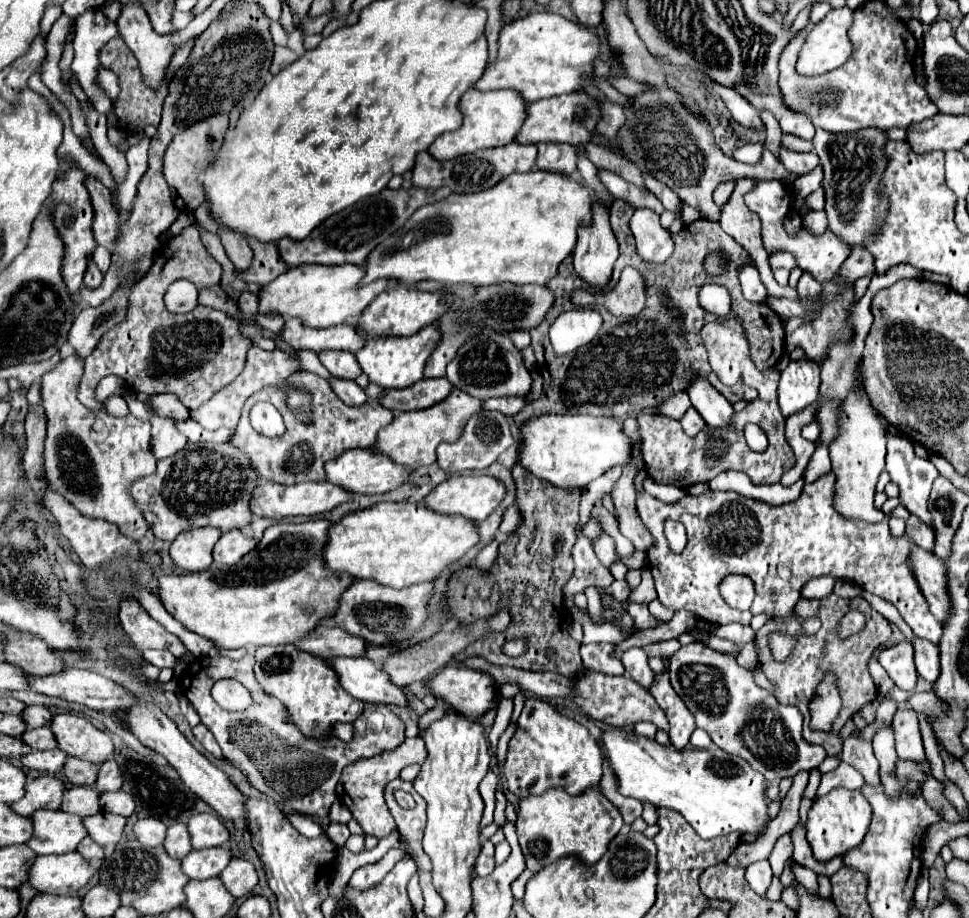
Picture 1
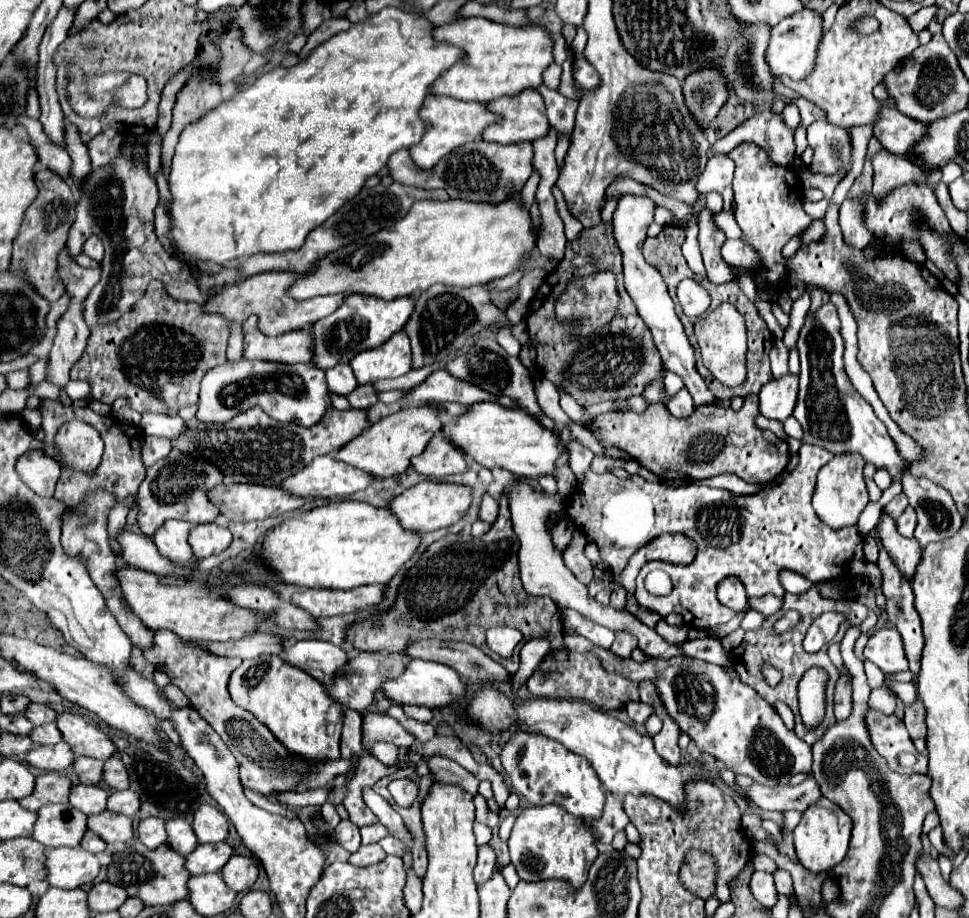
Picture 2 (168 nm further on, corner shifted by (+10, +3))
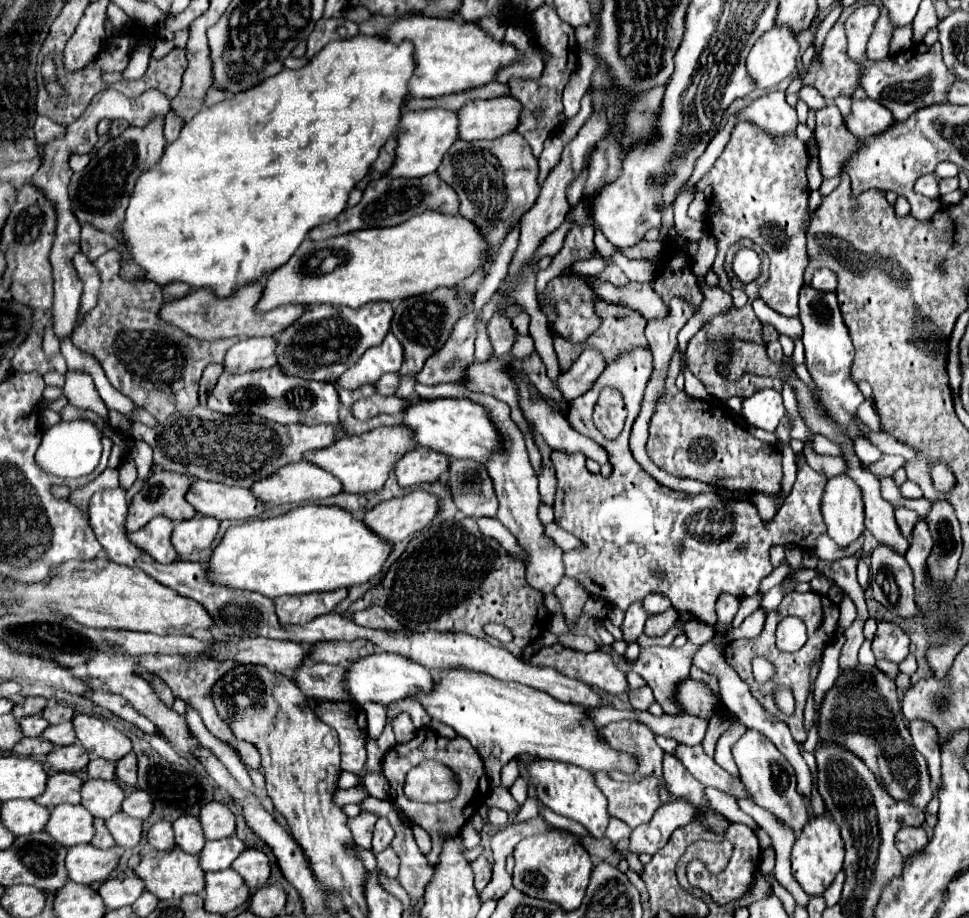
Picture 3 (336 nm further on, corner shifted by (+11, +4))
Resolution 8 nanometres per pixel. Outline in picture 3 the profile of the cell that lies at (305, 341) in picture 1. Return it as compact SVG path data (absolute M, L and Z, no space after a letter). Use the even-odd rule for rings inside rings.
M246 338L236 342L224 356L224 372L250 372L276 364L274 338Z

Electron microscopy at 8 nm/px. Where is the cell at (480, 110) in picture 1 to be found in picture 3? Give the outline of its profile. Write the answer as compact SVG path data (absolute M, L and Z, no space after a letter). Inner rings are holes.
M406 110L400 118L400 130L398 130L398 148L396 148L396 164L392 164L388 176L400 176L400 178L420 178L430 172L436 172L436 168L442 162L442 156L446 150L456 142L458 138L458 118L456 112L448 110Z

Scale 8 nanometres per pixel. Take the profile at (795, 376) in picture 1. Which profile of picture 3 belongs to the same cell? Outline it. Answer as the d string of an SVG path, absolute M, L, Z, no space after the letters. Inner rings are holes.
M766 388L766 390L760 390L754 396L742 400L740 414L748 426L762 428L766 432L774 432L778 422L786 414L786 410L784 410L780 392Z

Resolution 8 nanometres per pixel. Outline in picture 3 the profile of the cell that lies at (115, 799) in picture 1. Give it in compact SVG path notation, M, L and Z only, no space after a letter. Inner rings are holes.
M136 790L136 792L130 792L128 798L124 800L122 804L122 810L126 814L130 814L132 818L140 818L140 820L146 820L152 810L154 810L154 804L152 804L152 798L148 796L148 792L144 790Z

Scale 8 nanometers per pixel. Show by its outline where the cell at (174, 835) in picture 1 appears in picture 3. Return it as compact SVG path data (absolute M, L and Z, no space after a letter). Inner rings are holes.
M180 816L180 820L174 822L174 832L176 844L188 854L200 854L206 844L202 824L196 816Z

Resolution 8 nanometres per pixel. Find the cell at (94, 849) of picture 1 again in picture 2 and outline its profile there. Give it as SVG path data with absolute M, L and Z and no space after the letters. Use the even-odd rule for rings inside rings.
M87 831L85 837L81 839L81 847L83 847L85 851L89 851L89 853L101 853L101 851L105 849L105 841L101 841L95 833Z

